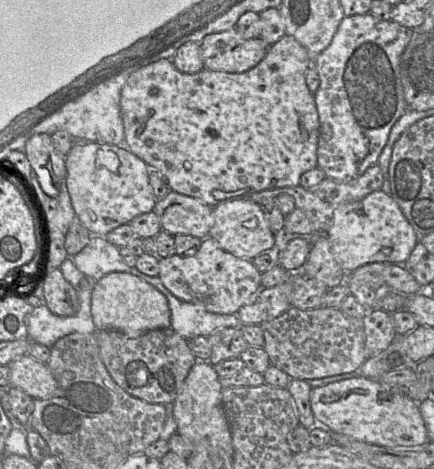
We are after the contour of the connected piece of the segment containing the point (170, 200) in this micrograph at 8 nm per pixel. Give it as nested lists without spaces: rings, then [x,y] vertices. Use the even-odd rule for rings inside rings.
[[[170,191],[156,202],[153,212],[159,218],[162,230],[171,235],[191,235],[202,240],[210,238],[213,209],[200,200]]]

